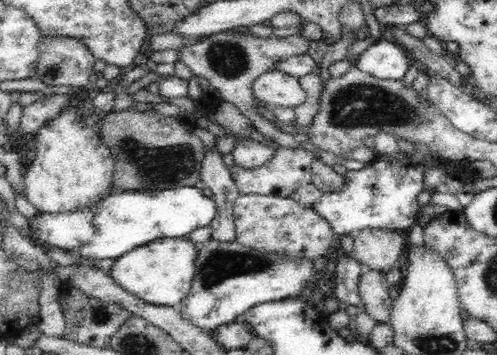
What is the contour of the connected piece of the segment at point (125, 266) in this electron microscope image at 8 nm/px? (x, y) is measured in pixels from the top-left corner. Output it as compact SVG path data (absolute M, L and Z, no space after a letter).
M159 238L114 259L110 275L122 289L158 306L178 307L190 292L197 269L198 245L188 238Z

